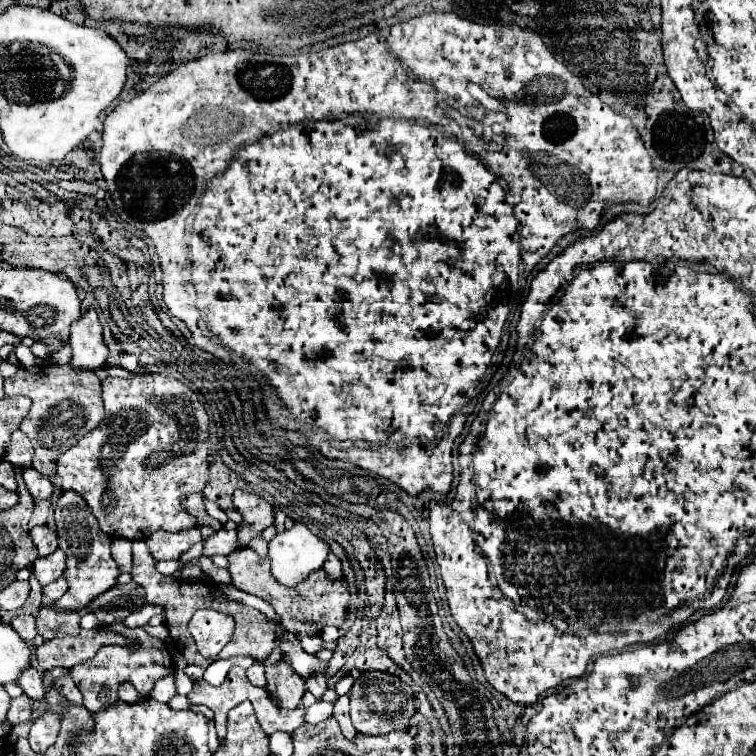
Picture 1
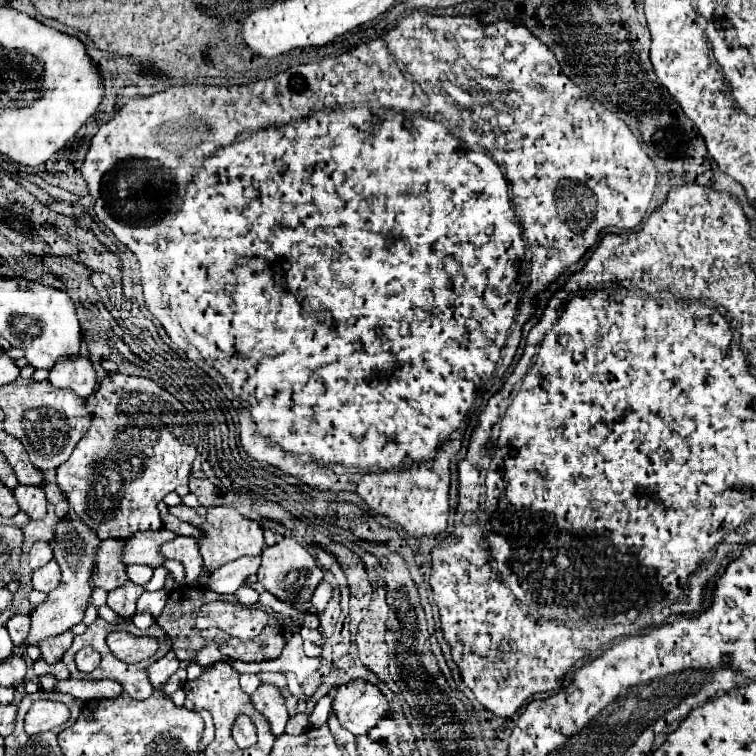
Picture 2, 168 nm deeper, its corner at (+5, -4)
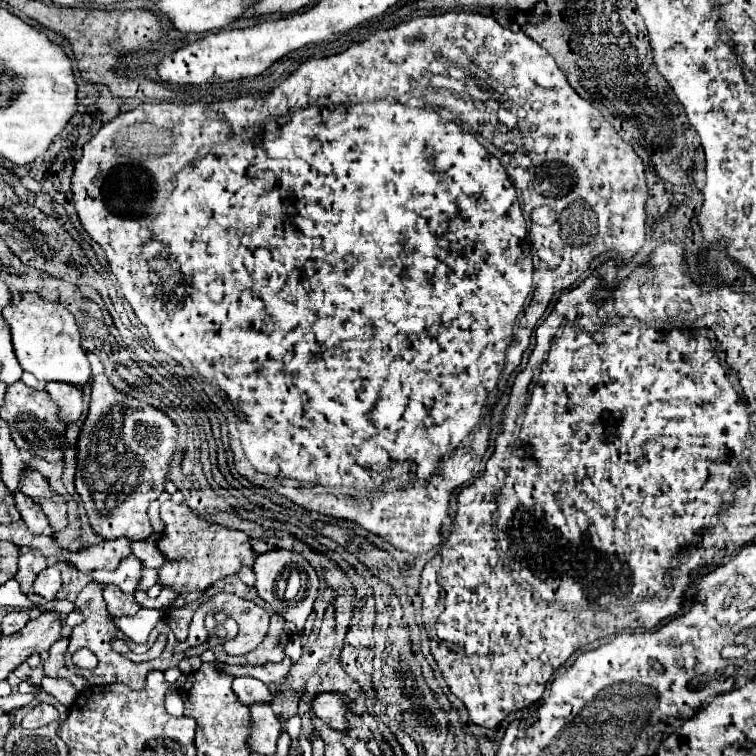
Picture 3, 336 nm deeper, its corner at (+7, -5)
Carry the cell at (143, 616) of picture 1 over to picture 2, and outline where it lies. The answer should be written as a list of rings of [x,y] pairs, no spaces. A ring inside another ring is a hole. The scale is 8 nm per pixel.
[[[156,590],[156,592],[144,592],[140,598],[138,598],[138,604],[136,604],[136,610],[138,612],[150,612],[152,614],[154,624],[157,624],[157,618],[162,614],[162,608],[166,604],[166,598],[168,598],[168,592],[166,590]]]

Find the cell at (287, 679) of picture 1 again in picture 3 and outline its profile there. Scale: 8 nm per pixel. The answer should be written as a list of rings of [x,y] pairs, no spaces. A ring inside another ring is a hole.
[[[262,703],[252,705],[250,721],[252,721],[252,737],[248,739],[248,749],[252,749],[252,753],[260,753],[260,755],[274,755],[276,741],[282,731],[282,723],[274,715],[272,707],[262,705]]]

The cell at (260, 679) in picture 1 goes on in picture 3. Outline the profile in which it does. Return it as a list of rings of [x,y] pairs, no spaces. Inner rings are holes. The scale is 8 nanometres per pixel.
[[[236,677],[232,683],[232,691],[240,699],[242,705],[250,707],[254,703],[272,703],[274,695],[272,691],[258,679],[252,677]]]

